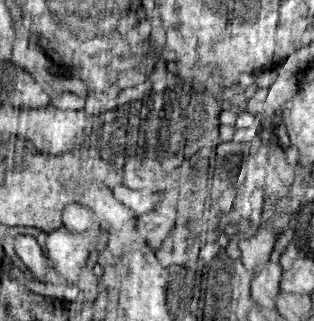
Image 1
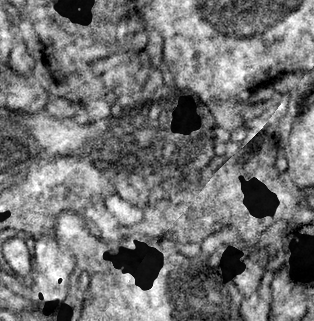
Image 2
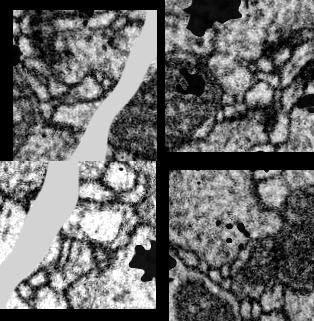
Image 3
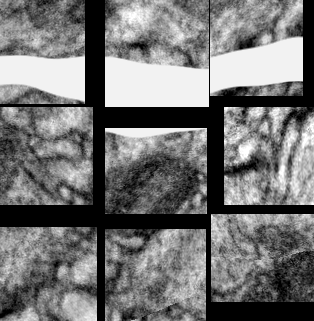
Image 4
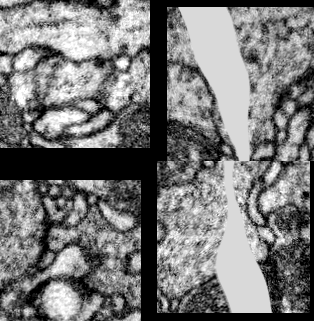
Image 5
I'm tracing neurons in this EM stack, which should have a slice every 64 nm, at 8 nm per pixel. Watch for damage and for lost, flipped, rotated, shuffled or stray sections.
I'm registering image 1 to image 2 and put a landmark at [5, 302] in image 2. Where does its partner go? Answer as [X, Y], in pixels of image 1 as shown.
[18, 299]

